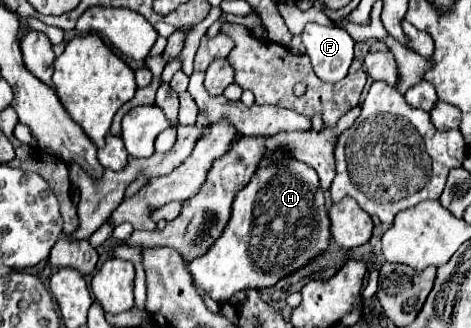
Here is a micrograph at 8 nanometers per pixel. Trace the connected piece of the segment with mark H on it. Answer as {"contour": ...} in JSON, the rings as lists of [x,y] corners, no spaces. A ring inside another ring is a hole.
{"contour":[[[283,159],[253,173],[249,185],[233,201],[225,233],[205,255],[189,263],[189,271],[197,287],[205,289],[217,303],[225,303],[239,291],[271,289],[279,279],[323,255],[329,243],[331,221],[317,173],[301,161]],[[251,255],[257,255],[257,261]]]}

